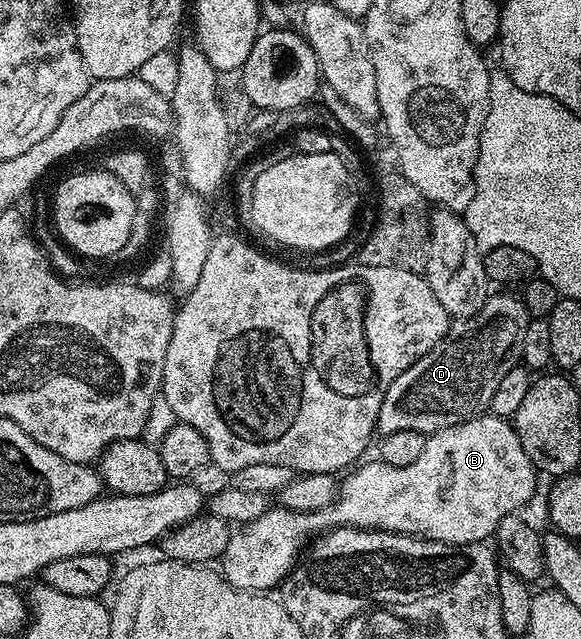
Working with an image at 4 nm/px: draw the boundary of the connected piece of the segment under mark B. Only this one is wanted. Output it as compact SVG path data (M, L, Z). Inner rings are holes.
M489 414L474 416L463 424L429 433L424 454L420 454L412 466L388 466L383 460L371 460L371 464L359 463L341 477L336 499L328 506L315 512L290 512L287 508L274 506L260 518L231 531L228 550L224 550L220 561L222 577L242 592L269 593L277 589L294 569L308 541L332 528L398 532L401 536L420 536L423 540L438 540L441 544L486 542L497 533L505 516L515 515L533 498L534 487L540 479L534 463L528 454L524 454L524 446L520 446L520 438L513 423L509 419Z

